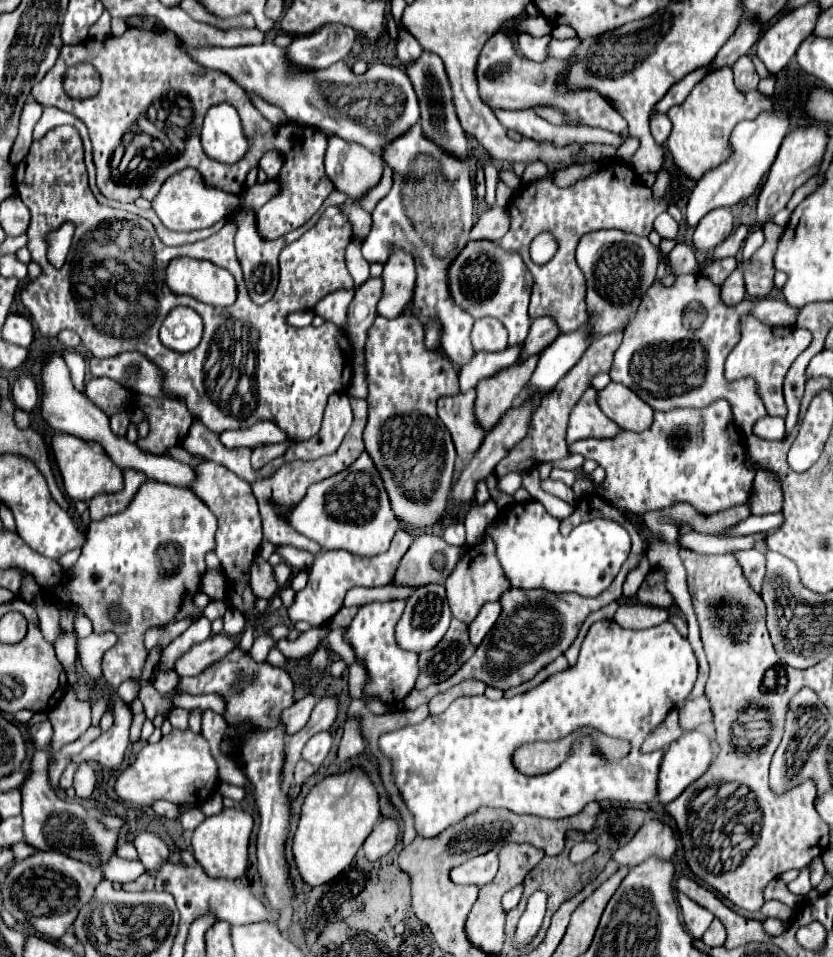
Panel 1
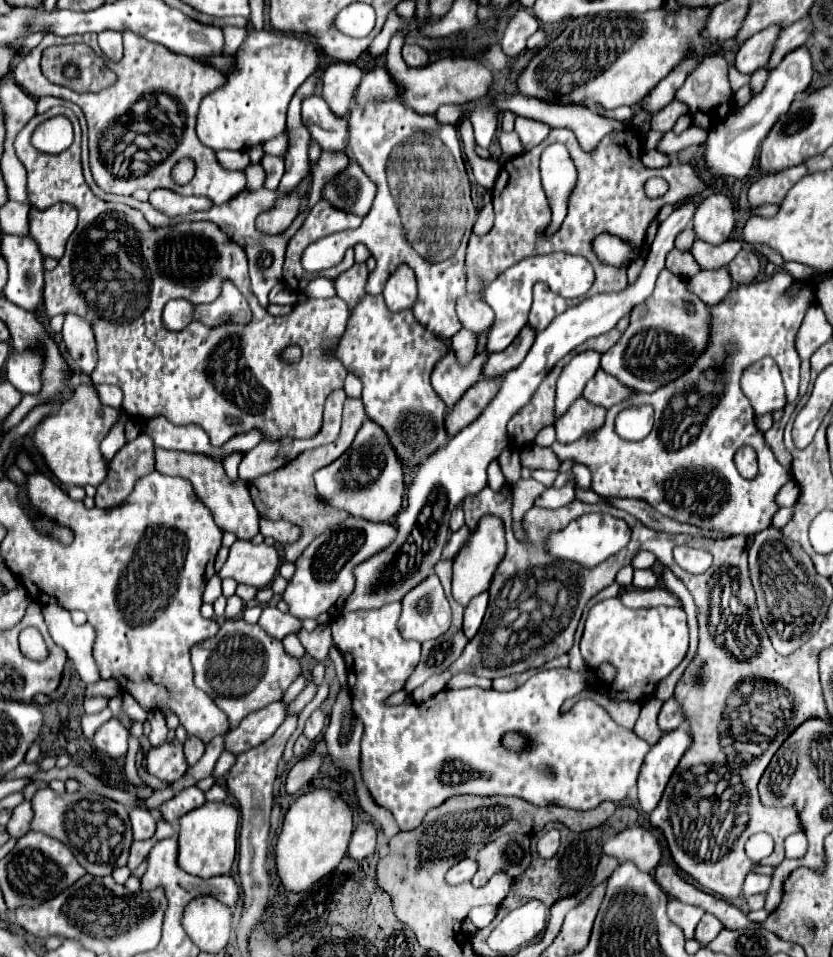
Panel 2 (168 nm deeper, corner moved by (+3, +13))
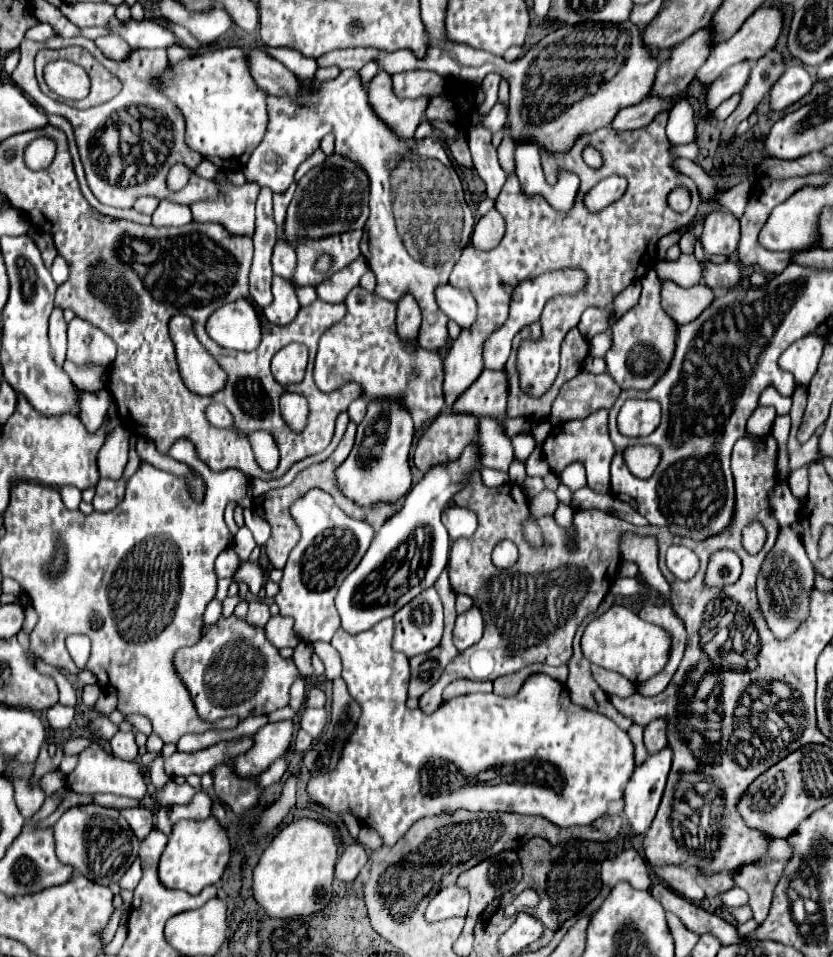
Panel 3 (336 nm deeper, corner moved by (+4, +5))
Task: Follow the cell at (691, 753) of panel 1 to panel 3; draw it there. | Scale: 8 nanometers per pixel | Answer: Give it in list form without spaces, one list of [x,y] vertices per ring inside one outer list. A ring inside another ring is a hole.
[[[672,748],[652,754],[644,764],[636,766],[630,782],[624,790],[624,814],[628,816],[636,834],[644,834],[658,810],[666,778],[672,766]]]

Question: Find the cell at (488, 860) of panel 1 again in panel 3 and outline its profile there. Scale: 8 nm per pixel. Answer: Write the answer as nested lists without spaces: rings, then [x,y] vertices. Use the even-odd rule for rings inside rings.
[[[458,884],[442,888],[426,908],[426,920],[444,920],[450,916],[466,916],[468,912],[468,892]]]

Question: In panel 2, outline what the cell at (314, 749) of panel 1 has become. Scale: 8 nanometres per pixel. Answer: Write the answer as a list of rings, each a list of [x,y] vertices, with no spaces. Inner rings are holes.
[[[315,710],[315,712],[309,716],[303,734],[305,734],[309,740],[315,740],[315,738],[321,736],[323,728],[325,728],[325,714],[323,714],[321,710]]]

